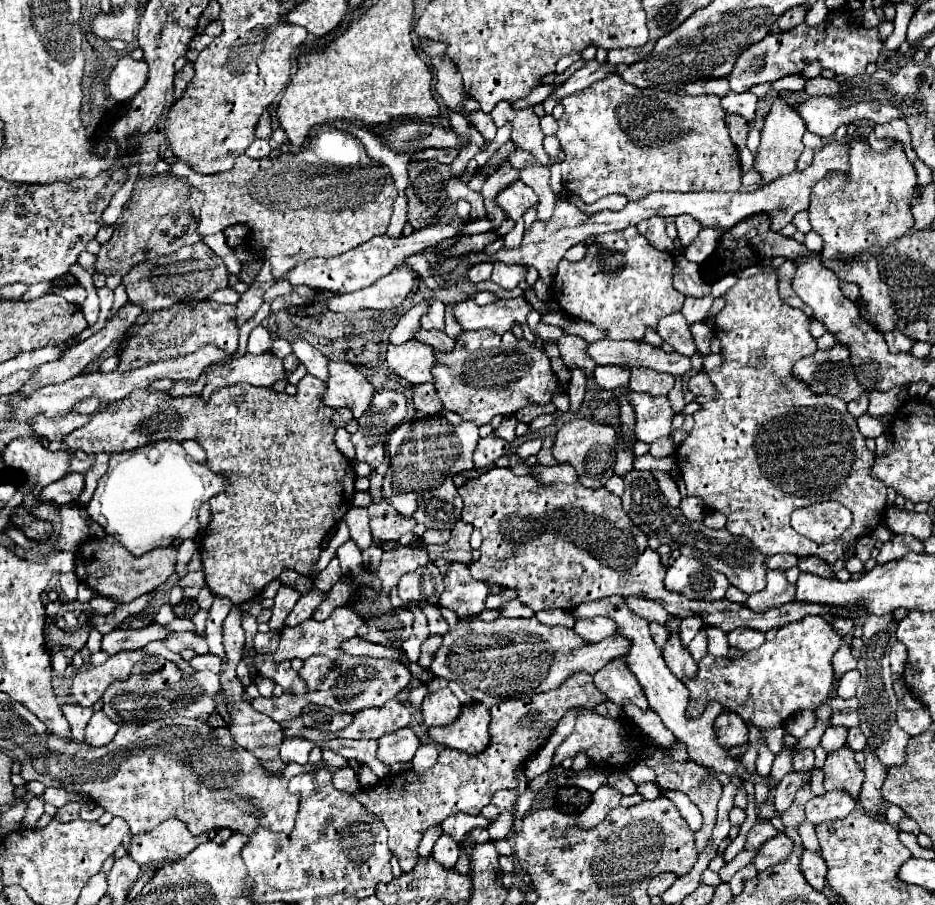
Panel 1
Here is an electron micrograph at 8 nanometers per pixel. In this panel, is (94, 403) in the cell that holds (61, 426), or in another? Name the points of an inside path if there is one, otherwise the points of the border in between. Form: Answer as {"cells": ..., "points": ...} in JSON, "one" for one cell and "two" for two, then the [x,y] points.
{"cells":"two","points":[[73,409],[75,412],[78,412],[79,414],[90,415]]}

